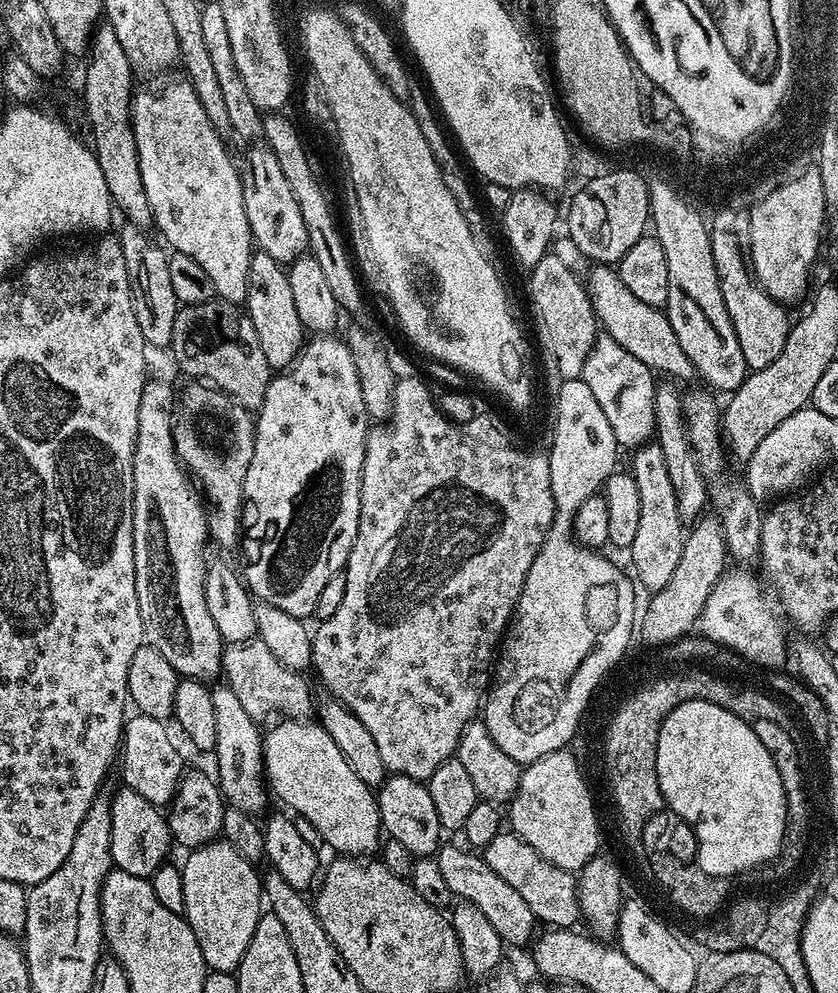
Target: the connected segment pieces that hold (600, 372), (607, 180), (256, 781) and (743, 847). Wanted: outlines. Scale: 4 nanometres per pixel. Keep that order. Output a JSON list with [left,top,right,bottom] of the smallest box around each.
[[579,335,658,449],[566,168,650,266],[212,684,266,814],[656,699,784,872]]

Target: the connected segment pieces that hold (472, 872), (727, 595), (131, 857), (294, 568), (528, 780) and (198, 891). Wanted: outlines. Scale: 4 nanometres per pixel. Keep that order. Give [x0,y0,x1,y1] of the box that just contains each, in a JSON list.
[[434,846,538,945],[698,566,790,670],[110,787,174,878],[238,334,370,618],[506,750,601,874],[180,838,262,973]]

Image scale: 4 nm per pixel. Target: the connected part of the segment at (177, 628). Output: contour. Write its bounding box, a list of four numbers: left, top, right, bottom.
[132,379,225,682]

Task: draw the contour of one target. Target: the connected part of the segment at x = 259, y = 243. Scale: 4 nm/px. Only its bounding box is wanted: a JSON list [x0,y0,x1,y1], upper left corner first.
[242,146,309,266]

